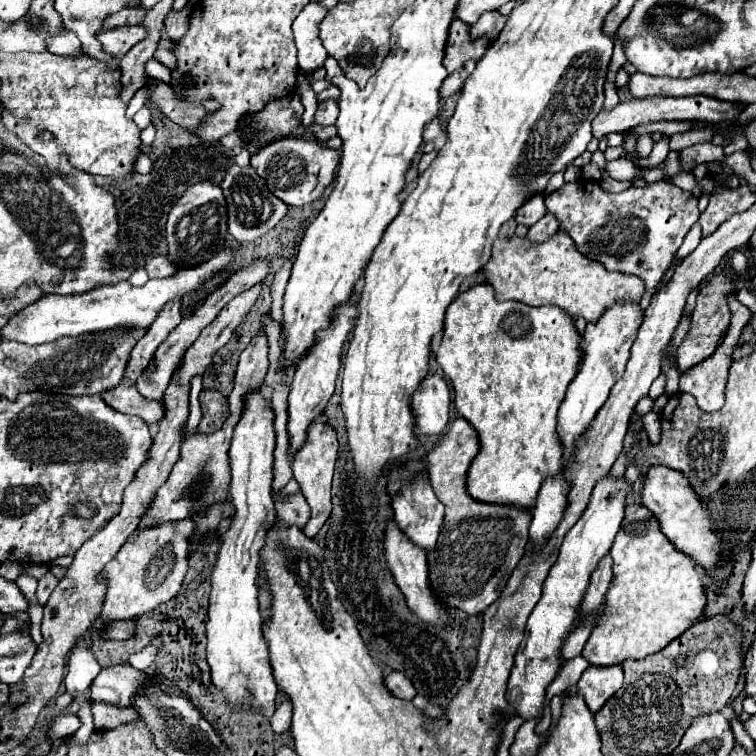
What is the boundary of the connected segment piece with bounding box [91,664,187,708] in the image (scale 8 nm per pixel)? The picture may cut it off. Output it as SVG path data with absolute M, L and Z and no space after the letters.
M123 664L123 666L111 666L111 668L101 670L101 674L91 684L91 702L103 702L103 704L119 706L119 708L131 708L133 696L141 688L147 688L147 686L155 686L169 696L187 696L175 684L171 684L163 678L155 678L149 672L133 670L129 664Z

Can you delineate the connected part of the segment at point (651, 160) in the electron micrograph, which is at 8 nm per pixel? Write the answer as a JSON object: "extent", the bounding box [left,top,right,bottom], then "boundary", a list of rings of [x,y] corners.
{"extent":[637,135,670,168],"boundary":[[[665,135],[662,140],[655,142],[652,153],[647,158],[637,159],[639,166],[643,168],[654,168],[662,163],[670,152],[668,141],[668,136]]]}

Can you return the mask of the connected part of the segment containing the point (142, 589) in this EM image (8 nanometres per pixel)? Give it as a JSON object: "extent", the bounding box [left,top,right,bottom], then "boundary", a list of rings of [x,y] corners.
{"extent":[89,520,191,636],"boundary":[[[177,520],[161,524],[159,528],[135,530],[135,534],[129,536],[125,546],[121,546],[113,562],[109,562],[99,576],[99,580],[107,578],[107,594],[103,600],[101,614],[89,630],[91,636],[95,636],[95,632],[105,630],[111,622],[139,618],[141,614],[177,596],[187,572],[187,538],[191,532],[191,520]]]}

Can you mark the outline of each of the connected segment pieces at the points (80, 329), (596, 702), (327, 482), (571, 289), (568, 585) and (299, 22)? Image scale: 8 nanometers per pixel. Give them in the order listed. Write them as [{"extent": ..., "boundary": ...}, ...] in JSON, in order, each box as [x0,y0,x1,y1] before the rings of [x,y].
[{"extent":[1,250,237,346],"boundary":[[[223,250],[217,256],[213,256],[211,260],[203,262],[195,268],[179,270],[177,276],[173,276],[173,278],[149,280],[145,286],[139,286],[139,288],[131,286],[129,282],[117,282],[117,284],[93,288],[85,294],[69,294],[69,296],[45,294],[37,302],[19,310],[5,324],[5,328],[1,328],[1,338],[17,340],[17,342],[23,342],[29,346],[39,346],[39,344],[45,344],[45,342],[51,342],[51,340],[57,340],[63,336],[81,336],[85,332],[103,332],[103,330],[109,330],[115,326],[147,328],[153,324],[153,320],[157,318],[163,304],[167,304],[173,298],[183,298],[185,292],[195,290],[201,282],[215,276],[217,272],[227,270],[231,266],[235,254],[237,252],[233,252],[233,250]]]},{"extent":[577,664,623,714],"boundary":[[[621,664],[613,666],[589,666],[577,690],[585,698],[589,710],[595,714],[603,708],[603,704],[621,688],[623,684],[623,668]]]},{"extent":[291,422,339,538],"boundary":[[[317,422],[309,426],[305,444],[293,454],[293,462],[291,462],[293,478],[297,480],[301,494],[311,506],[311,518],[303,528],[303,534],[309,538],[313,538],[321,530],[321,526],[327,522],[331,514],[331,480],[333,480],[333,466],[337,460],[337,450],[339,450],[339,442],[337,442],[335,430],[327,426],[325,422]]]},{"extent":[483,220,645,322],"boundary":[[[515,220],[501,226],[497,240],[493,242],[491,258],[483,268],[485,282],[493,286],[499,302],[517,300],[529,306],[553,304],[571,316],[583,316],[587,322],[593,322],[603,314],[603,310],[619,300],[641,300],[641,294],[645,292],[641,278],[607,272],[603,264],[587,260],[581,252],[577,252],[567,232],[557,230],[543,244],[533,244],[529,238],[519,238],[515,234],[515,226]]]},{"extent":[507,472,631,720],"boundary":[[[607,472],[593,488],[587,510],[583,512],[579,522],[567,532],[559,548],[557,562],[551,566],[549,576],[543,584],[543,596],[527,620],[525,638],[517,650],[507,686],[507,700],[515,704],[515,712],[525,720],[543,714],[545,688],[555,680],[561,668],[561,646],[565,644],[565,638],[573,628],[573,620],[577,618],[577,608],[583,600],[591,572],[597,568],[599,560],[609,552],[613,538],[621,528],[621,522],[625,518],[625,498],[629,492],[631,484],[623,476],[615,478],[611,476],[611,472]]]},{"extent":[293,4,327,74],"boundary":[[[307,4],[293,22],[293,34],[297,44],[299,68],[307,74],[325,66],[327,52],[319,40],[319,24],[325,18],[327,8],[321,4]]]}]

